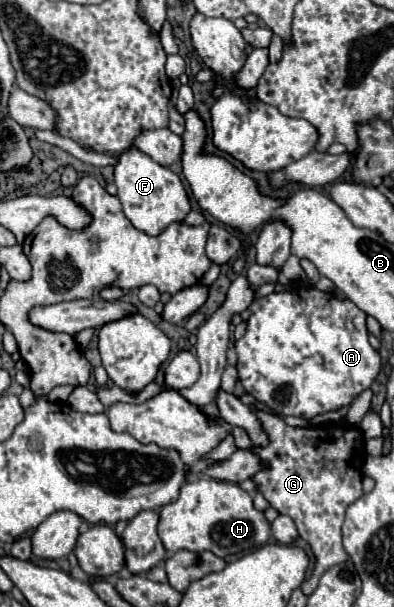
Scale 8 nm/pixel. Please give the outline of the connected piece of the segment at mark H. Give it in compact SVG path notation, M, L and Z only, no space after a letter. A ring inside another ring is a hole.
M194 479L180 487L180 497L160 509L158 535L168 551L212 551L226 559L248 553L270 539L270 523L252 503L252 497L236 483Z

